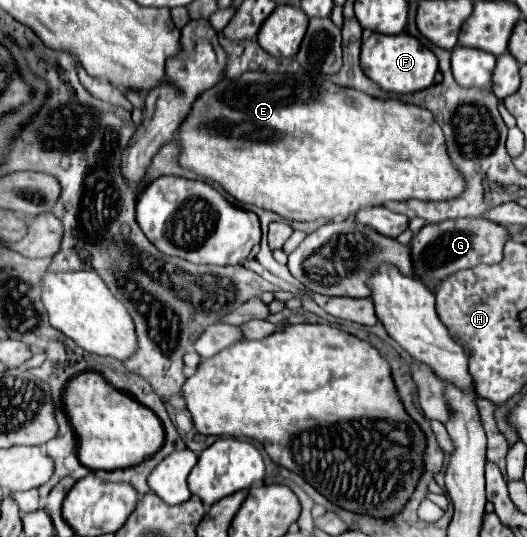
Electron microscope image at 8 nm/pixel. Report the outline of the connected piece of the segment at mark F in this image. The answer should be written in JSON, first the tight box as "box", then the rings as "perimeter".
{"box":[362,32,438,94],"perimeter":[[[372,32],[368,40],[362,42],[362,70],[370,76],[380,88],[396,94],[410,94],[428,88],[434,82],[434,74],[438,72],[438,58],[414,36],[410,34],[376,34]]]}

